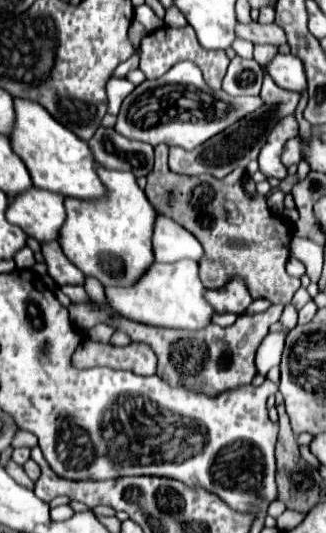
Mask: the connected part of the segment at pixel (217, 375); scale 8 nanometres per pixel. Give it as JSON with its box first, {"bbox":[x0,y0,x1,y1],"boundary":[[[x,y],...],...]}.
{"bbox":[68,304,284,394],"boundary":[[[70,304],[68,310],[72,322],[84,330],[92,328],[94,324],[108,322],[116,330],[124,330],[126,334],[130,334],[132,342],[148,342],[152,350],[158,354],[158,376],[162,376],[170,384],[182,384],[204,394],[220,394],[224,390],[232,390],[234,386],[244,386],[252,382],[252,378],[256,376],[256,366],[254,366],[256,350],[266,338],[266,334],[270,332],[270,326],[280,320],[284,306],[274,304],[266,312],[252,314],[252,316],[240,314],[238,320],[228,328],[208,326],[208,330],[204,328],[200,332],[166,330],[148,324],[136,324],[126,318],[110,320],[106,312],[100,312],[100,308],[94,304]]]}

